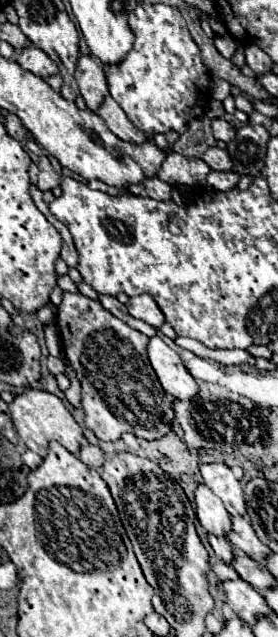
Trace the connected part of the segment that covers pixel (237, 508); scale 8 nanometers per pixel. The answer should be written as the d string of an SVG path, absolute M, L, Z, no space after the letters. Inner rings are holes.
M223 463L201 465L201 475L203 475L203 483L223 501L225 509L231 515L247 515L241 483L235 479L235 475L227 465Z

